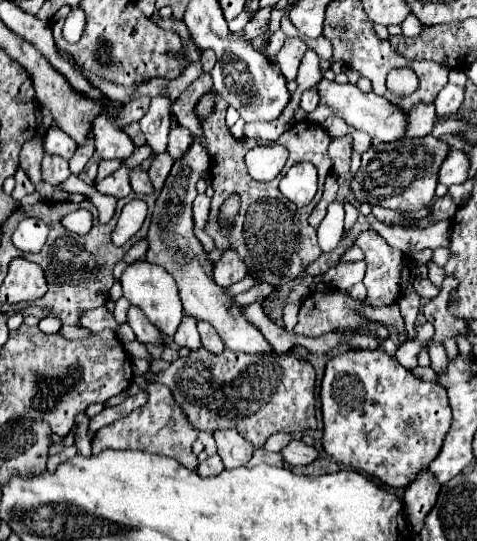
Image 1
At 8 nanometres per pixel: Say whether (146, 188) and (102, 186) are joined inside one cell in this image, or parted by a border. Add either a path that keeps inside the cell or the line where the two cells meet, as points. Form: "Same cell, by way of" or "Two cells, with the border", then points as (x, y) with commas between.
Two cells, with the border (130, 169), (129, 182), (132, 191)

